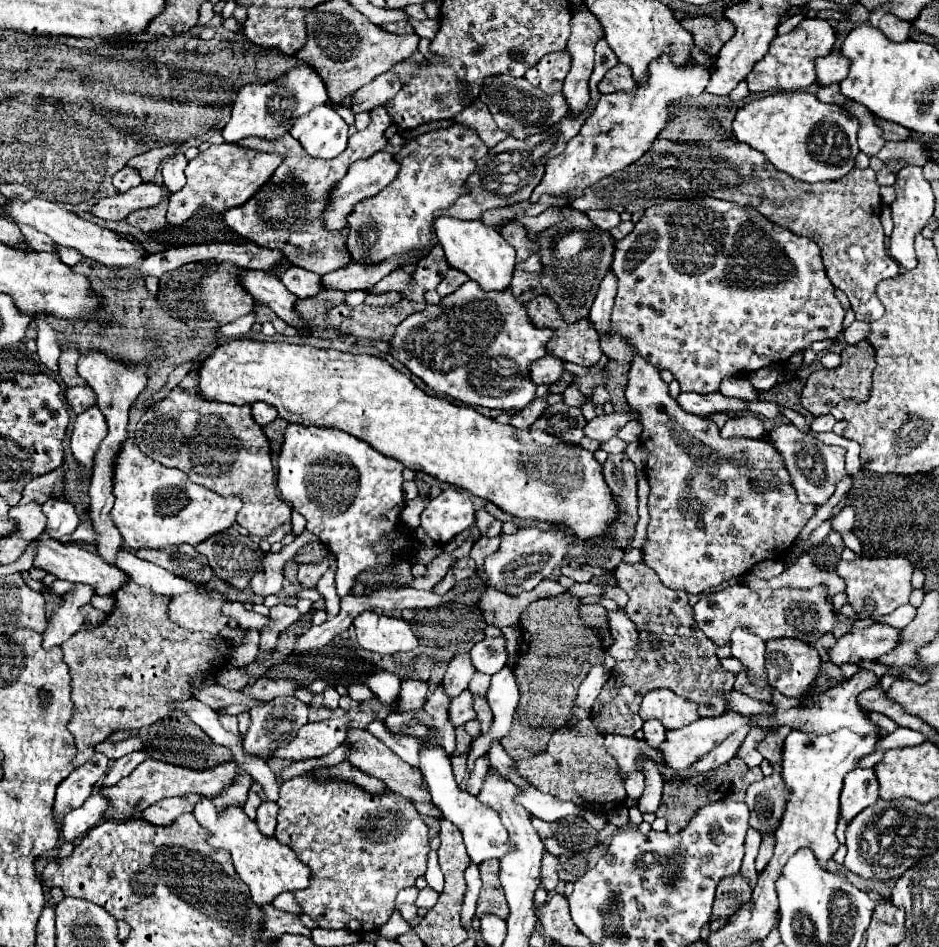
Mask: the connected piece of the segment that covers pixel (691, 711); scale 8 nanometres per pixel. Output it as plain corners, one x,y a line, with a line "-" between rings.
652,690
644,696
640,704
640,718
642,720
660,720
664,728
674,730
692,724
698,720
698,706
696,702
684,700
678,694
672,694
672,690

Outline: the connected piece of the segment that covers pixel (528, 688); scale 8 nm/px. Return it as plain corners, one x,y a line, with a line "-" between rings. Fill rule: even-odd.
560,594
556,598
542,598
542,600
534,602
532,606
528,606
518,620
520,626
522,626
522,632
526,632
526,636
522,638
522,644
518,648
520,656
514,664
514,676
516,676
516,684
520,688
520,702
518,702
514,722
512,722
508,736
504,736
500,740
500,744
506,748
506,752
512,760
530,758
530,756
534,756
534,754
538,754
546,748
550,732
554,732
556,728
566,726
570,722
570,710
574,706
578,686
586,678
588,670
594,664
604,662
602,642
600,642
598,634
594,634
580,620
578,606
580,606
580,598
574,598
570,594

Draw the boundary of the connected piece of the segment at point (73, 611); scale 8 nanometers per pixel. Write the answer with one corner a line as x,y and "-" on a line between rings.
76,584
74,590
64,594
62,606
50,616
48,630
44,632
44,648
52,650
54,646
64,644
84,622
80,606
88,604
94,596
94,590
86,584

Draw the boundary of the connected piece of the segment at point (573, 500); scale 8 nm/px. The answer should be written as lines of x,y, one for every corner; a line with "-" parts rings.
236,338
236,340
228,340
224,344
220,344
218,348
214,348
210,352
210,356
204,358
204,362
188,372
190,376
196,376
198,378
198,392
204,400
214,400
214,402
230,402
230,404
254,404
254,402
266,402
266,404
272,404
278,414
290,422
290,424
306,424
306,426
324,426
324,428
338,428
338,430
344,430
364,442
368,442
370,446
374,446
378,452
382,452
384,456
392,456
396,460
400,460
406,468
418,472
426,472
434,478
438,478
440,482
448,482
456,488
462,488
462,490
468,490
470,494
474,496
480,496
488,502
494,502
498,508
502,508
504,512
520,518
520,520
538,520
538,522
548,522
550,526
566,526
576,540
590,540
590,538
596,538
596,536
602,536
610,530
612,522
616,522
620,518
618,514
618,502
614,500
610,488
606,486
604,482
604,476
602,476
602,466
600,462
594,458
592,452
580,448
578,444
568,444
568,442
562,442
542,430
532,430
532,428
526,428
526,430
520,430
520,428
512,428
508,424
498,424
496,420
492,418
486,418
482,414
478,414
472,406
456,406
452,402
448,402
446,398
438,398
438,396
428,396
426,392
422,392
406,374
398,372
396,368
392,368
386,360
382,358
374,358
374,356
368,356
368,354
344,354
344,352
338,352
338,350
322,350
322,348
314,348
314,346
294,346
294,344
284,344
284,342
256,342
256,340
248,340
248,338

